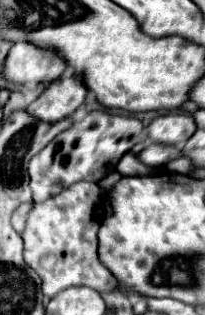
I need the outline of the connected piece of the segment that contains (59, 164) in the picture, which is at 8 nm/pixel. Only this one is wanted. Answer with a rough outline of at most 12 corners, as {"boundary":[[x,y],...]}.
{"boundary":[[91,111],[31,161],[33,201],[99,181],[141,141],[135,117]]}

